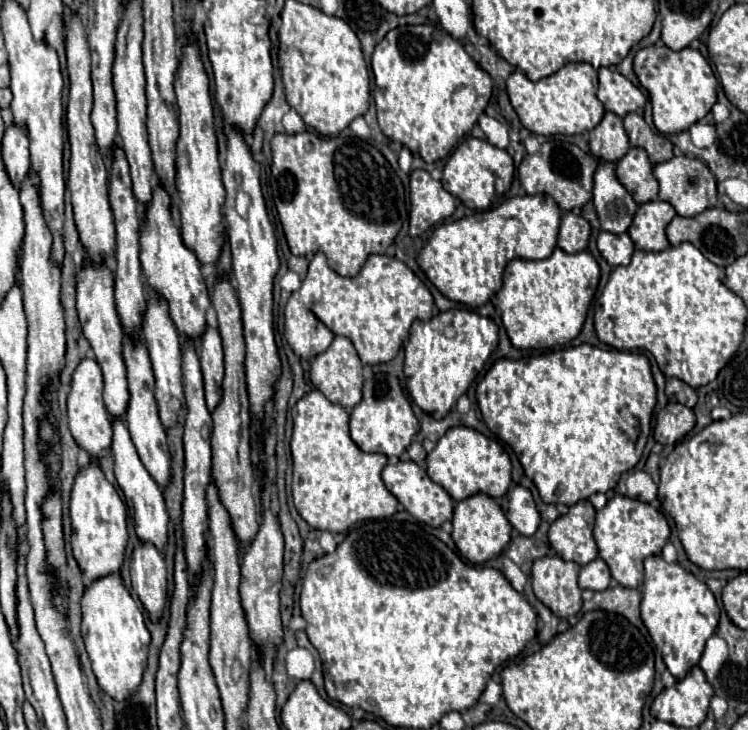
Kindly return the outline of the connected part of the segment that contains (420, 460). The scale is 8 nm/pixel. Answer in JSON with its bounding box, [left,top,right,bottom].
[407,442,425,466]

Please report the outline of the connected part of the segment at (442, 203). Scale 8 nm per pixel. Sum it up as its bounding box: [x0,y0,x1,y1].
[409,170,455,236]

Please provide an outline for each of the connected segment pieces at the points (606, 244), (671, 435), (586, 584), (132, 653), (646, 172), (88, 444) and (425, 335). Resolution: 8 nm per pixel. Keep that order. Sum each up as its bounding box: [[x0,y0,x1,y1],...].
[[597,230,635,268],[653,404,695,446],[579,558,611,592],[81,574,151,700],[615,148,659,204],[67,358,113,458],[405,310,497,420]]

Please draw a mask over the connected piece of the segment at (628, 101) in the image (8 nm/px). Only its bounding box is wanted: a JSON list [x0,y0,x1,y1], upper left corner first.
[597,68,647,118]

